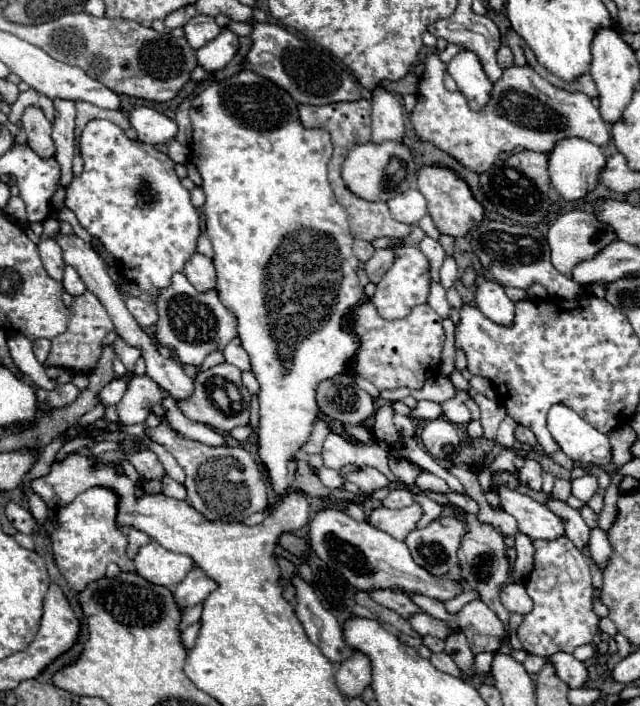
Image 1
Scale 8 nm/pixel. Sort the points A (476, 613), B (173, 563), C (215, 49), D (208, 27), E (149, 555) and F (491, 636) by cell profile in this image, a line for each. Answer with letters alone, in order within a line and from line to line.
A F
B E
C
D

